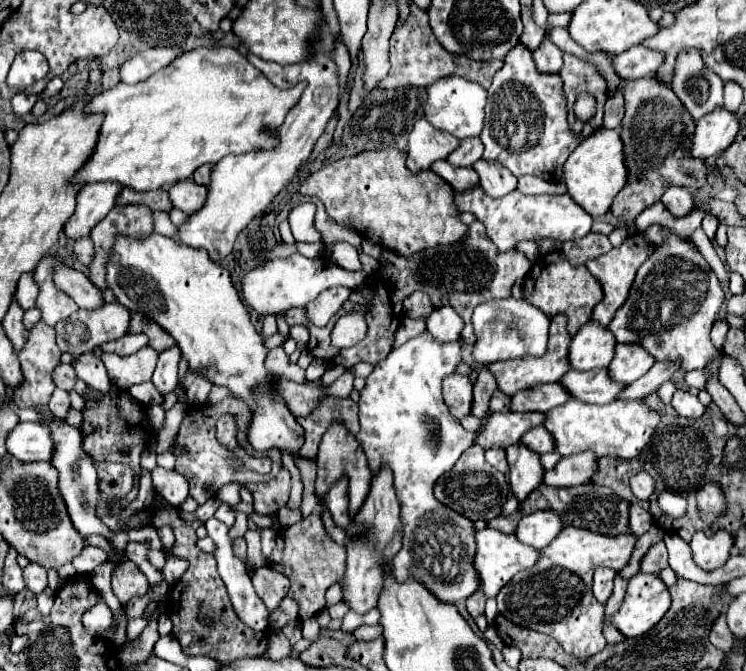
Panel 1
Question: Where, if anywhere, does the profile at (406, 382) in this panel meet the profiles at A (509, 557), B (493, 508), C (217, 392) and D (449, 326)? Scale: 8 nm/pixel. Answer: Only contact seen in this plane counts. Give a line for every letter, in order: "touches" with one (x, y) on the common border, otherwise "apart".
A: touches (474, 560)
B: touches (443, 475)
C: apart
D: touches (440, 340)

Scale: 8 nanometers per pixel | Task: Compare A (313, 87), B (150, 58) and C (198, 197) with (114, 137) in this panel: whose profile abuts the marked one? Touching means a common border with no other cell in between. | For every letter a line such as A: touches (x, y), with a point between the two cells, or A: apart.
A: touches (281, 123)
B: touches (153, 73)
C: touches (179, 181)

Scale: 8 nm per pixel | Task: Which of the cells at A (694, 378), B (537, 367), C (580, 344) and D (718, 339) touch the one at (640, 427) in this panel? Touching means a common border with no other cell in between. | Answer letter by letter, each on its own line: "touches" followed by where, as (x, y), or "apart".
A: apart
B: apart
C: apart
D: apart

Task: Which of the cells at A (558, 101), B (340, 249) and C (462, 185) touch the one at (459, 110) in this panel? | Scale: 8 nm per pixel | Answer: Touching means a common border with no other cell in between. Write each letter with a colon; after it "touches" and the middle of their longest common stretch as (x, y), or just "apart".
A: touches (484, 113)
B: apart
C: apart

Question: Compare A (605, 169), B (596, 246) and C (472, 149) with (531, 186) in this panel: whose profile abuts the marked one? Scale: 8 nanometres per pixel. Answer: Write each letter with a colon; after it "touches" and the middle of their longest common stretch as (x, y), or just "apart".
A: touches (565, 186)
B: apart
C: apart

